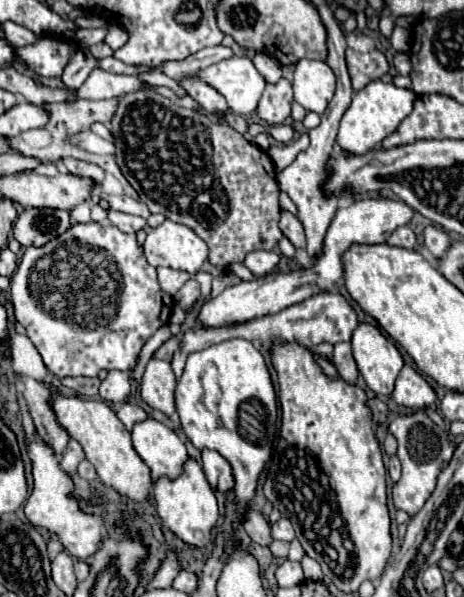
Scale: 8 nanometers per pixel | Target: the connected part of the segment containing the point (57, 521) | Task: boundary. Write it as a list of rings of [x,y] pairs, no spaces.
[[[27,437],[29,441],[29,457],[33,461],[33,493],[29,495],[25,503],[25,515],[35,527],[55,531],[65,547],[65,551],[77,559],[87,559],[97,551],[97,545],[101,541],[101,517],[97,515],[85,515],[79,511],[75,497],[69,497],[73,491],[73,483],[69,475],[57,465],[57,457],[53,449],[49,449],[45,443],[37,443],[35,437]]]

